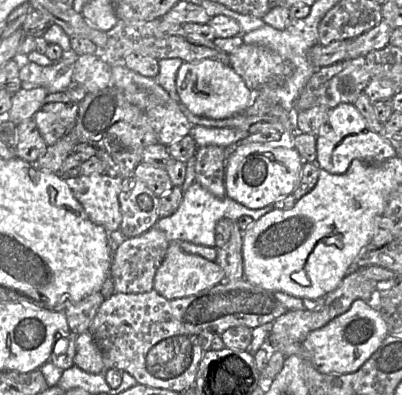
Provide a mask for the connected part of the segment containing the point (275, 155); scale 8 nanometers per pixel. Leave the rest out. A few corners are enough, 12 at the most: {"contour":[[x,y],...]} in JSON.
{"contour":[[284,139],[240,145],[226,195],[261,209],[292,195],[304,163]]}

